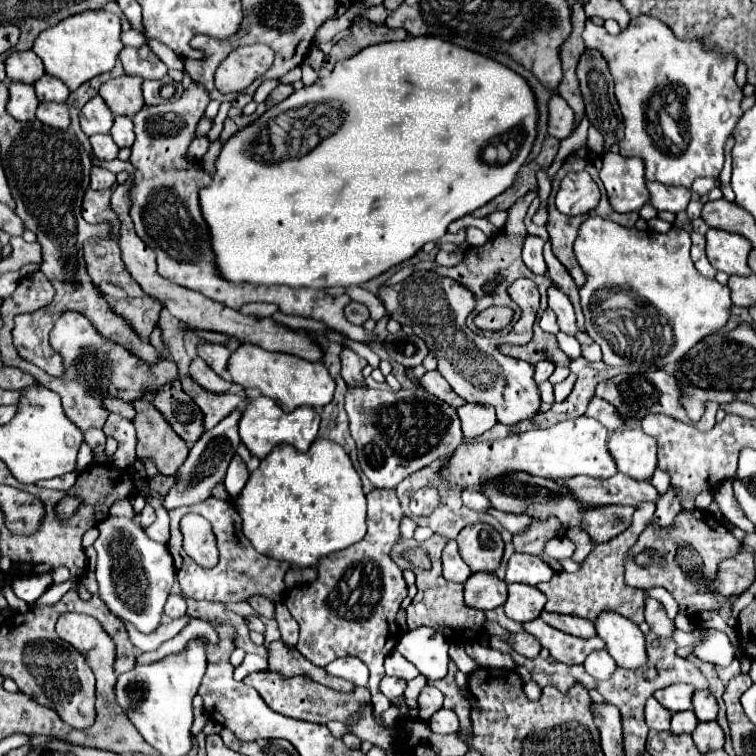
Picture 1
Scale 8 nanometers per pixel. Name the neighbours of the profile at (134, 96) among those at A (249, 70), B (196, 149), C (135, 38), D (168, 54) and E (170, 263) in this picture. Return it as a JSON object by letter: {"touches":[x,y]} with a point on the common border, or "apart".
{"A":"apart","B":"apart","C":"apart","D":"apart","E":{"touches":[138,111]}}

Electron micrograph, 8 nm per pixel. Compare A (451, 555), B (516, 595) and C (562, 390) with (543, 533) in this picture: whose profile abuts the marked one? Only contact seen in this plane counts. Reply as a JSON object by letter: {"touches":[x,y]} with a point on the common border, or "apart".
{"A":"apart","B":"apart","C":"apart"}

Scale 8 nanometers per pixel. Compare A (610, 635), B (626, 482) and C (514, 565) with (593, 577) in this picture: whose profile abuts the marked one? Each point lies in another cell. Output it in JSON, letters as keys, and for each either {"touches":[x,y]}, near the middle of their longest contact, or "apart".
{"A":{"touches":[620,614]},"B":{"touches":[644,501]},"C":{"touches":[547,580]}}

